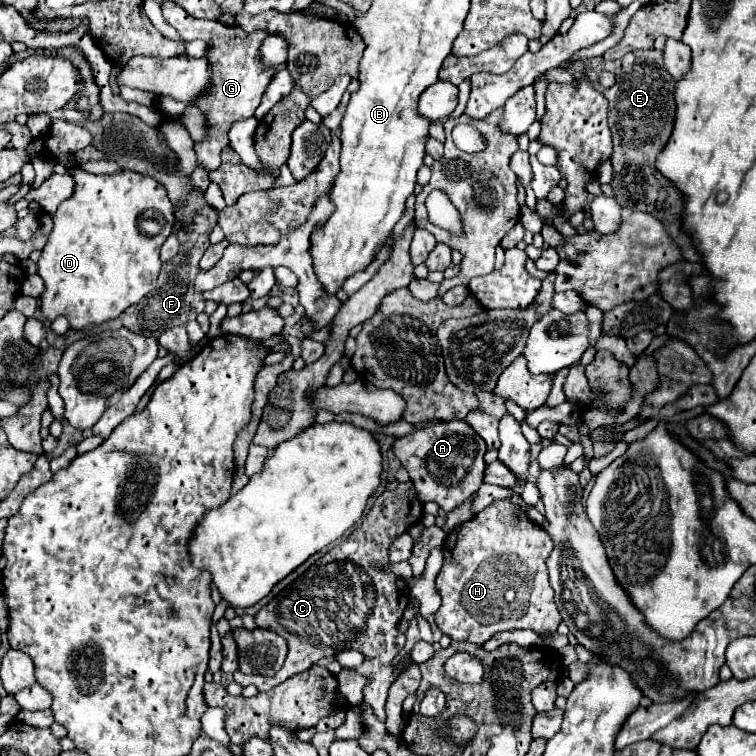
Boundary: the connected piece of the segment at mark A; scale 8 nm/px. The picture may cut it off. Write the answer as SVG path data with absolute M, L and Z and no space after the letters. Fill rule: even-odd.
M459 419L419 427L393 443L393 453L407 469L419 501L435 501L445 511L457 509L483 483L485 449L485 441Z

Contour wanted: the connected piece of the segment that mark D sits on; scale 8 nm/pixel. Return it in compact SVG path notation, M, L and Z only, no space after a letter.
M71 165L69 175L75 181L75 193L71 199L63 201L53 215L51 235L37 261L39 275L45 283L41 293L41 313L47 321L63 315L69 327L83 331L103 321L117 319L127 307L141 301L157 285L157 275L161 271L159 249L163 241L173 233L173 203L167 191L149 175L135 171L119 171L115 175L93 175L81 167Z

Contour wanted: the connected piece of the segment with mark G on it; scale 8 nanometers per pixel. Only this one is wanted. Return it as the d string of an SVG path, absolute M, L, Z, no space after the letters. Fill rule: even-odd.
M167 1L161 5L163 17L169 25L173 25L181 39L205 39L209 43L207 47L207 61L211 63L211 87L197 99L193 105L197 105L205 117L205 139L195 143L197 153L197 165L211 171L219 167L219 153L223 147L229 145L229 129L233 123L241 119L249 119L255 115L255 109L265 93L265 87L269 85L273 73L279 69L263 69L261 57L259 57L259 45L267 37L265 31L253 31L245 33L241 27L227 27L219 21L201 21L185 13L179 5L173 1Z

